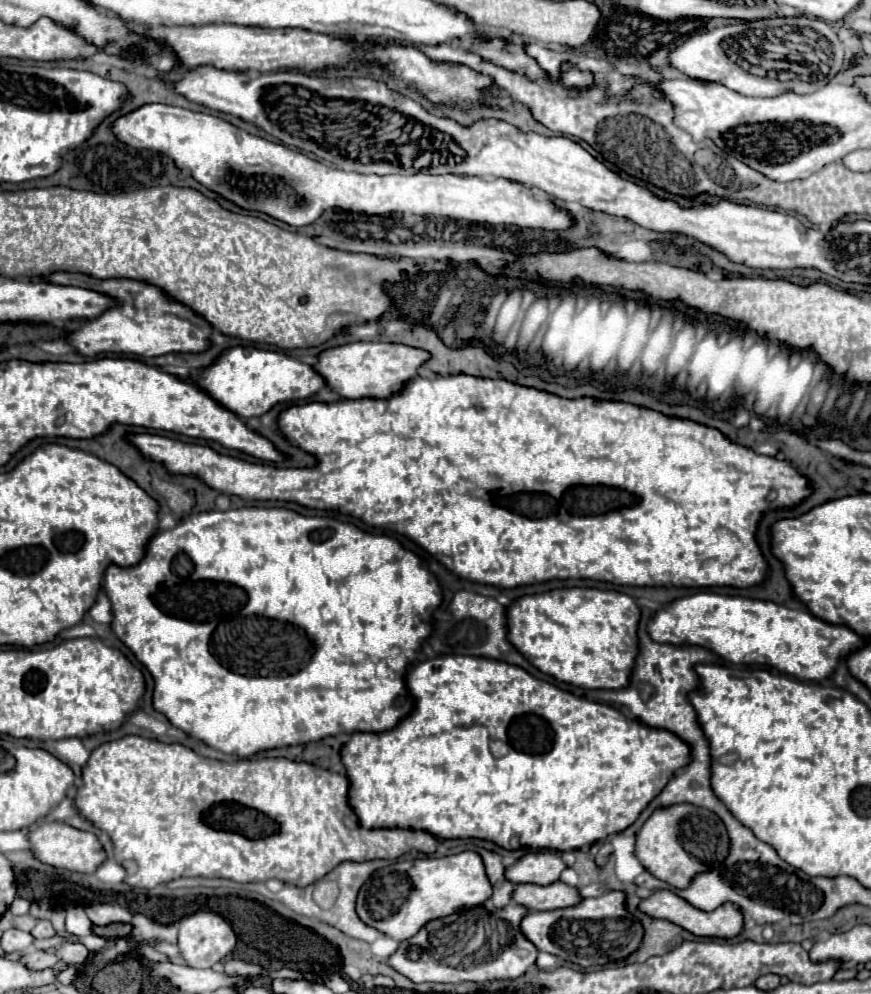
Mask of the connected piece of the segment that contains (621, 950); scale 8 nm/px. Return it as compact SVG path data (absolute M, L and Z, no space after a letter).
M613 890L597 898L585 898L569 908L549 912L531 910L521 920L521 932L537 950L555 954L557 958L579 964L581 968L617 962L623 960L629 952L635 952L643 940L643 928L625 910L623 900L625 894Z

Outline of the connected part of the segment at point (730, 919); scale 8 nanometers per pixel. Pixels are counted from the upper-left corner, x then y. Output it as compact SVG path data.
M655 890L649 898L643 898L639 904L639 910L649 914L651 918L663 918L669 920L677 926L683 926L685 930L693 932L695 936L709 936L709 938L733 938L743 930L743 916L739 912L739 908L731 902L721 904L719 908L715 908L713 912L701 912L695 910L689 902L683 902L683 898L679 898L675 892L671 890Z

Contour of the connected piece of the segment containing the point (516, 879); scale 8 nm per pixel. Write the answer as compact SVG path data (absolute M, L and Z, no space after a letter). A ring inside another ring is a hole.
M529 852L521 856L515 864L505 868L505 878L513 884L531 882L531 884L547 886L559 880L563 868L565 862L553 852Z

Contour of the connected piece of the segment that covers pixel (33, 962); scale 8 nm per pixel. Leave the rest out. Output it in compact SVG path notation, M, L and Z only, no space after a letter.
M31 950L27 956L21 958L21 962L27 962L27 966L35 968L35 970L43 970L43 968L51 968L59 962L59 956L45 952L45 950Z

